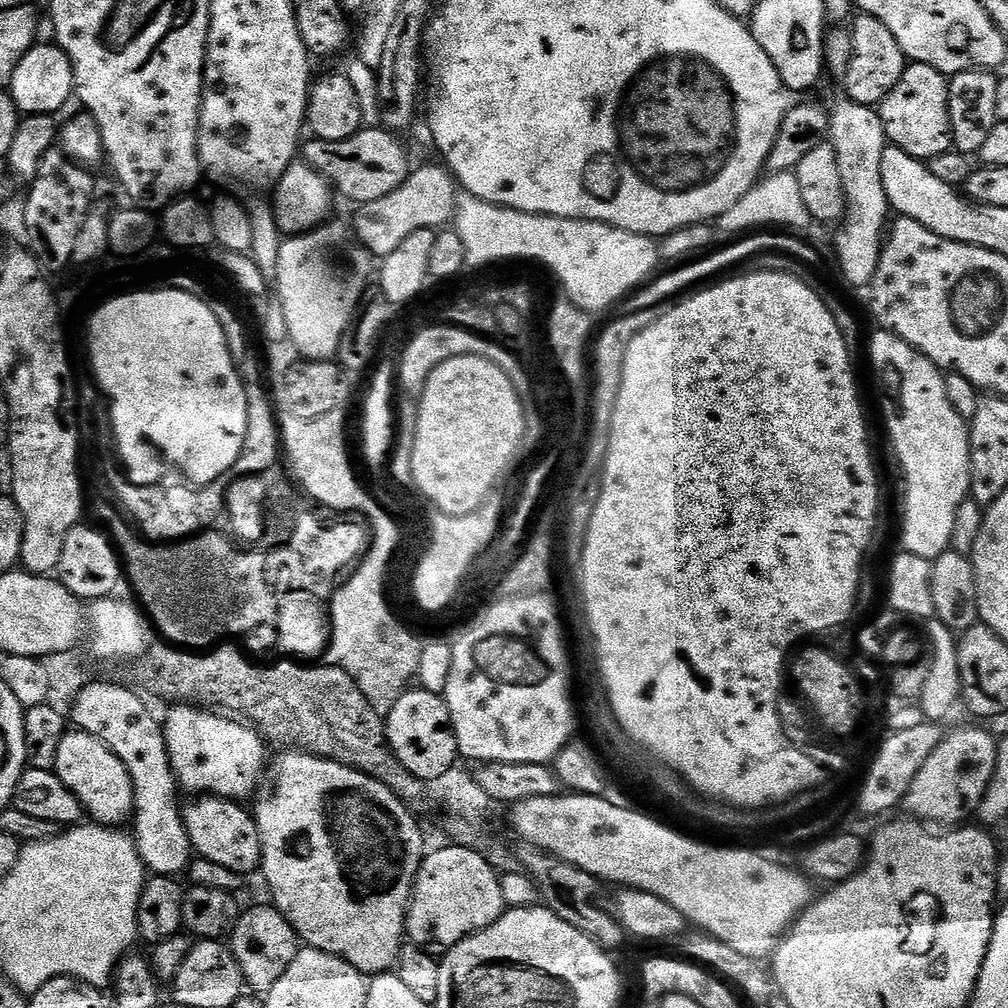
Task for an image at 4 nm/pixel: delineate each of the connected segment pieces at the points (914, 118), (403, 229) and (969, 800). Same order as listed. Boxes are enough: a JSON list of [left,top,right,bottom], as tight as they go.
[[878,63,953,162],[354,164,458,258],[906,728,997,826]]

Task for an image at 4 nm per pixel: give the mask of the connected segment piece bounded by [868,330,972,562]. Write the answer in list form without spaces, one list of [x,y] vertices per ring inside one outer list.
[[[876,330],[868,352],[872,355],[872,368],[884,395],[884,420],[888,423],[888,436],[896,447],[900,468],[904,471],[904,533],[900,540],[903,551],[918,558],[933,561],[941,553],[949,551],[954,534],[954,514],[962,501],[969,499],[972,490],[972,463],[968,441],[969,421],[964,420],[950,406],[946,398],[945,373],[936,363],[927,360],[914,346],[907,344],[895,332]]]

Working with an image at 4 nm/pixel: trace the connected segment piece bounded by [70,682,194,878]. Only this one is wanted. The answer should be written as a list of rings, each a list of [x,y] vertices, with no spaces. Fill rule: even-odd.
[[[85,683],[71,701],[70,720],[79,731],[100,739],[126,766],[134,786],[134,839],[140,861],[149,873],[176,878],[194,859],[182,806],[176,802],[176,775],[170,766],[161,721],[152,717],[151,710],[129,688],[120,684]]]

